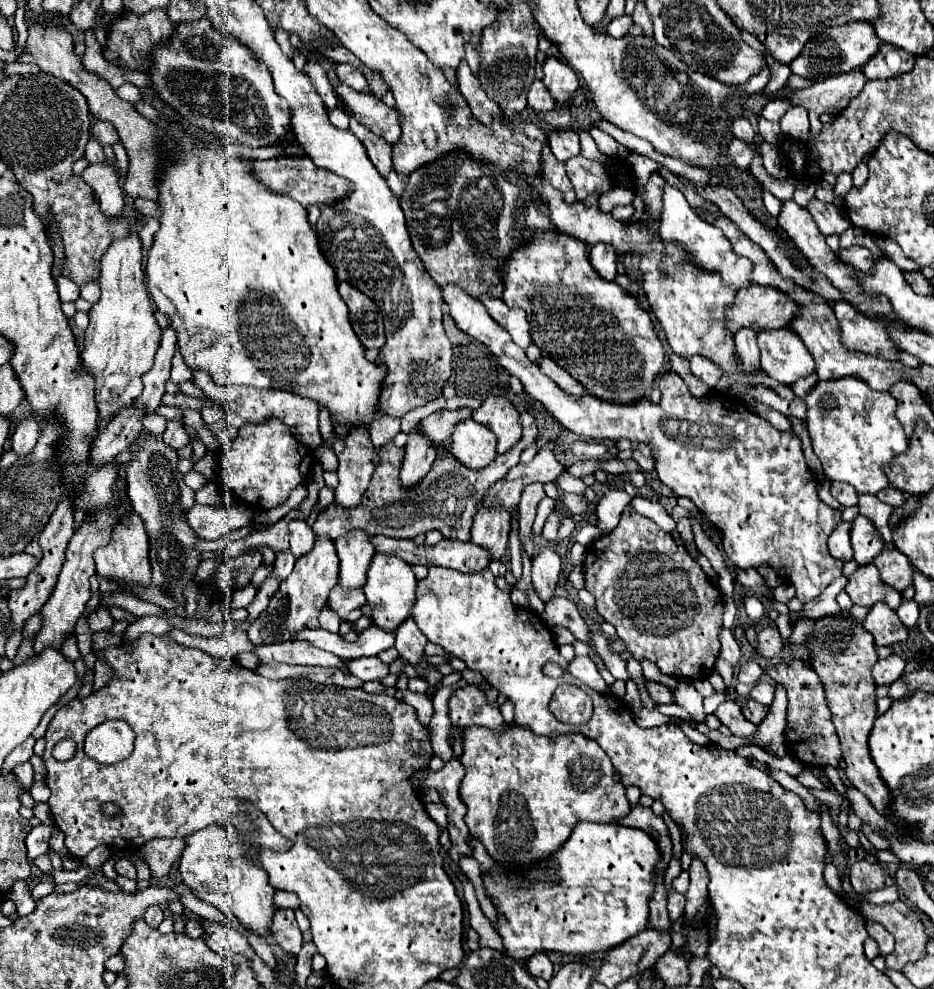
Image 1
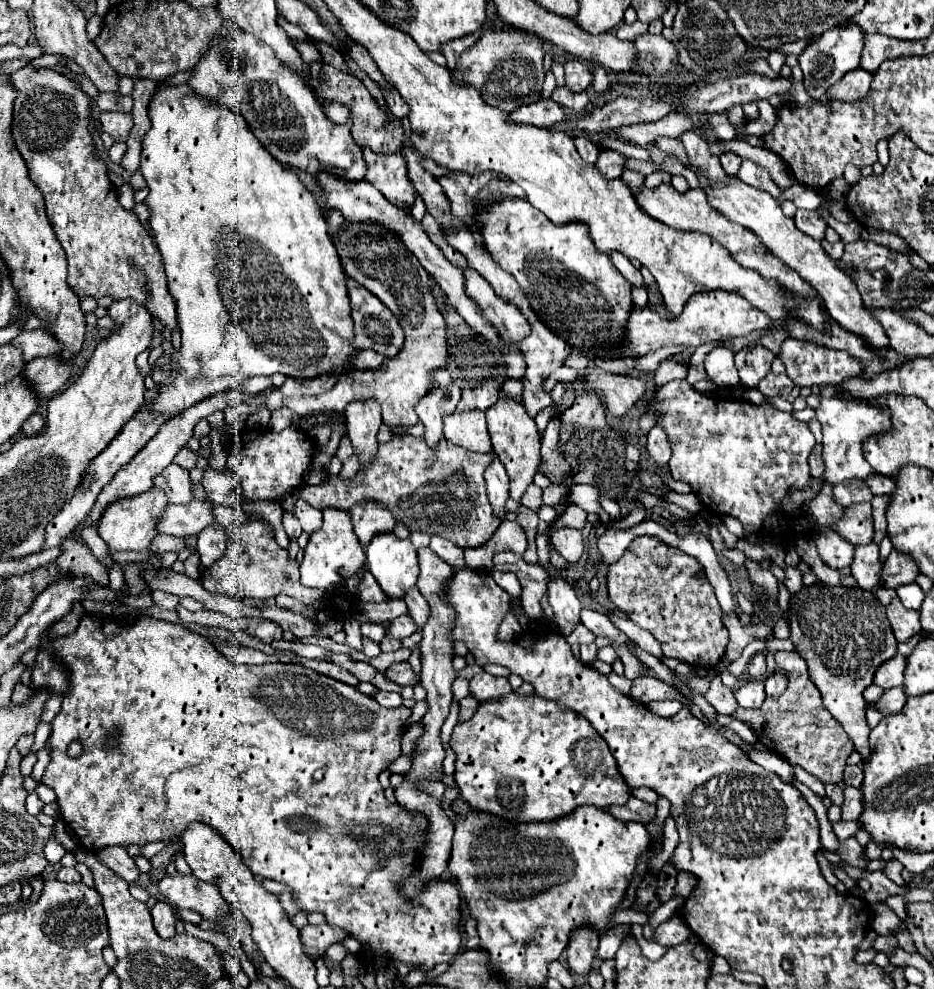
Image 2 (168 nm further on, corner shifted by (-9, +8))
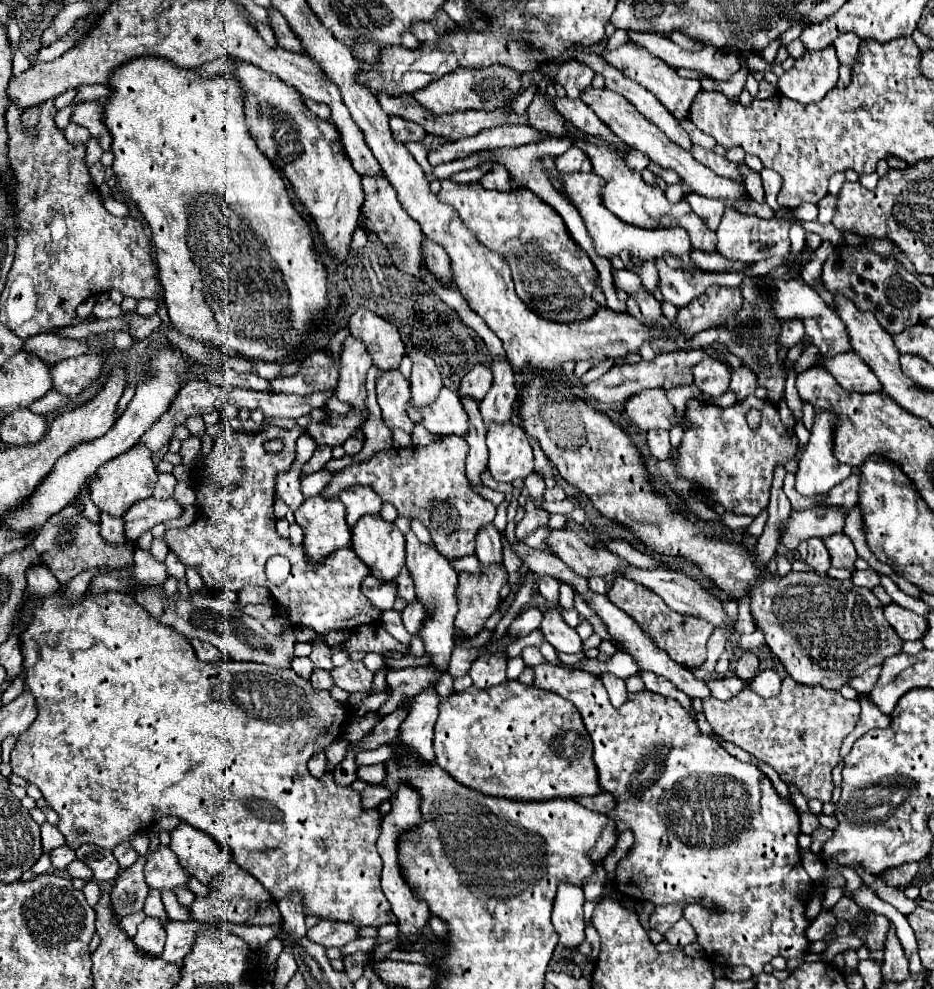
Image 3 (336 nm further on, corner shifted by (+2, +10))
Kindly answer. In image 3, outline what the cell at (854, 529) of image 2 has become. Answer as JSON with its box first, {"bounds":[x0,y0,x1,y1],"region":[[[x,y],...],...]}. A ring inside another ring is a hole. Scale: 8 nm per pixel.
{"bounds":[780,509,846,553],"region":[[[806,509],[792,511],[780,529],[780,543],[794,553],[802,541],[810,537],[828,537],[844,529],[846,513],[842,509]]]}

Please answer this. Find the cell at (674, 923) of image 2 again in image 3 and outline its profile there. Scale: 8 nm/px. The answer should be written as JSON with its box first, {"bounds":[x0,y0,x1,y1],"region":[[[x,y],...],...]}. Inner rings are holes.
{"bounds":[650,903,682,933],"region":[[[682,903],[680,905],[662,905],[654,907],[650,915],[650,929],[656,929],[660,933],[666,933],[676,921],[682,919]]]}

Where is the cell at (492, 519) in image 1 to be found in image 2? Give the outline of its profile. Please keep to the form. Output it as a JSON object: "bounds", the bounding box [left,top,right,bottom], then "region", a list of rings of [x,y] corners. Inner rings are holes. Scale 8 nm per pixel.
{"bounds":[485,457,509,521],"region":[[[495,457],[495,461],[487,467],[485,471],[485,481],[487,481],[487,497],[493,507],[493,515],[501,521],[507,519],[507,499],[509,499],[509,477],[501,461]]]}

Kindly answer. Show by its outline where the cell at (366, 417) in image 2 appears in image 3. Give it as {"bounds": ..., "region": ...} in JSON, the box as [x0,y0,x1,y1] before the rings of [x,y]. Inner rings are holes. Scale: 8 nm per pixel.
{"bounds":[336,335,374,409],"region":[[[348,335],[342,341],[340,351],[340,385],[336,389],[336,397],[340,401],[348,401],[352,407],[366,409],[366,373],[372,365],[374,361],[362,339]]]}

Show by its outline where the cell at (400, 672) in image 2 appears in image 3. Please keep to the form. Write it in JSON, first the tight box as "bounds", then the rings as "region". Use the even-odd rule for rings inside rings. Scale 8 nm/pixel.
{"bounds":[386,667,436,695],"region":[[[406,667],[406,669],[390,669],[386,673],[386,683],[394,687],[394,691],[402,691],[402,695],[418,695],[426,691],[436,681],[434,667]]]}

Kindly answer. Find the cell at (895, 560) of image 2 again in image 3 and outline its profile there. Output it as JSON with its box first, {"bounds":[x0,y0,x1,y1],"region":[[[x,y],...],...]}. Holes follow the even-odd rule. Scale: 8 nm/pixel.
{"bounds":[852,569,880,589],"region":[[[866,569],[866,571],[854,571],[852,573],[852,583],[858,587],[868,587],[874,589],[876,585],[880,585],[880,577],[874,569]]]}

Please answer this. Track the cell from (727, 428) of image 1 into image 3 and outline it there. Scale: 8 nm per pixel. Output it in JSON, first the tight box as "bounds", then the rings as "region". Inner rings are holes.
{"bounds":[672,395,798,515],"region":[[[754,395],[746,399],[746,403],[732,405],[728,409],[690,399],[686,405],[686,419],[692,421],[692,429],[684,431],[682,447],[672,455],[672,459],[676,459],[678,473],[702,489],[712,491],[726,511],[738,515],[758,515],[764,511],[770,499],[774,465],[790,461],[798,449],[796,437],[786,439],[786,425],[782,425],[778,409]],[[752,407],[762,413],[758,431],[752,431],[746,423],[746,413]]]}

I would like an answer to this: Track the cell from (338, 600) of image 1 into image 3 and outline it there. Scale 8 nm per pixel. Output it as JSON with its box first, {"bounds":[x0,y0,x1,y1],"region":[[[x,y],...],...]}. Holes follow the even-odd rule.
{"bounds":[362,575,396,611],"region":[[[368,575],[362,583],[362,593],[370,599],[372,605],[380,607],[382,611],[392,609],[396,601],[396,579],[382,581],[382,579],[376,579],[374,575]]]}

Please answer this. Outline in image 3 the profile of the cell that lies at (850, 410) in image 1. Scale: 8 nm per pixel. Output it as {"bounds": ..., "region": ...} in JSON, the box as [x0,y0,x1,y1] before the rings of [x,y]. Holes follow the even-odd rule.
{"bounds":[796,411,852,497],"region":[[[828,411],[818,413],[812,435],[810,435],[810,443],[804,449],[800,463],[798,463],[798,471],[796,471],[796,491],[804,497],[828,493],[832,487],[836,487],[838,483],[848,479],[852,473],[850,465],[838,463],[838,459],[834,459],[834,455],[832,455],[832,429],[834,429],[834,413],[828,413]]]}

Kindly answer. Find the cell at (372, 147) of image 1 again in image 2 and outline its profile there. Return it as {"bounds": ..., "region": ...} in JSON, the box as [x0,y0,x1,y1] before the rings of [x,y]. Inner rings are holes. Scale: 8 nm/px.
{"bounds":[363,147,415,207],"region":[[[363,147],[365,163],[367,163],[367,175],[365,179],[379,189],[393,205],[397,207],[411,207],[415,201],[413,185],[407,177],[407,165],[405,157],[401,153],[383,155],[375,153],[369,147]]]}

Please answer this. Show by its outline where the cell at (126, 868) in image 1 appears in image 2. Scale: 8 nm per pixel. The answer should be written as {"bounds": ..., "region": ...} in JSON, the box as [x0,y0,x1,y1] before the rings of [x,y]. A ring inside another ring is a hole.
{"bounds":[97,845,139,883],"region":[[[117,845],[117,847],[105,847],[97,853],[97,857],[101,859],[101,863],[105,863],[109,869],[113,869],[119,877],[123,877],[127,883],[135,883],[139,877],[139,869],[133,861],[133,857],[127,855],[125,847]]]}

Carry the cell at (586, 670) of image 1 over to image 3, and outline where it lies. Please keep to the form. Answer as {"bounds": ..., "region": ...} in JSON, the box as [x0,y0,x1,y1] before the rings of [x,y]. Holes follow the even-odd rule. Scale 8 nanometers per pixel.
{"bounds":[542,607,582,653],"region":[[[554,607],[550,611],[544,613],[544,619],[542,619],[542,633],[544,633],[544,639],[558,651],[558,653],[578,653],[582,651],[582,639],[580,635],[568,627],[562,619],[562,615],[558,615],[560,607]]]}

